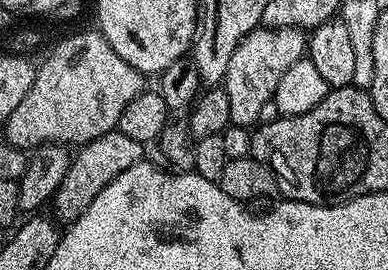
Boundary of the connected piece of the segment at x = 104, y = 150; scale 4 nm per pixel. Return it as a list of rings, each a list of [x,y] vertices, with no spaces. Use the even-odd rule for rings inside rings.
[[[118,129],[109,134],[103,134],[89,143],[82,144],[72,158],[71,167],[55,193],[53,200],[54,214],[64,223],[70,223],[81,215],[93,203],[93,198],[105,189],[114,177],[142,162],[145,151],[144,144],[134,141],[131,137],[121,133]]]

